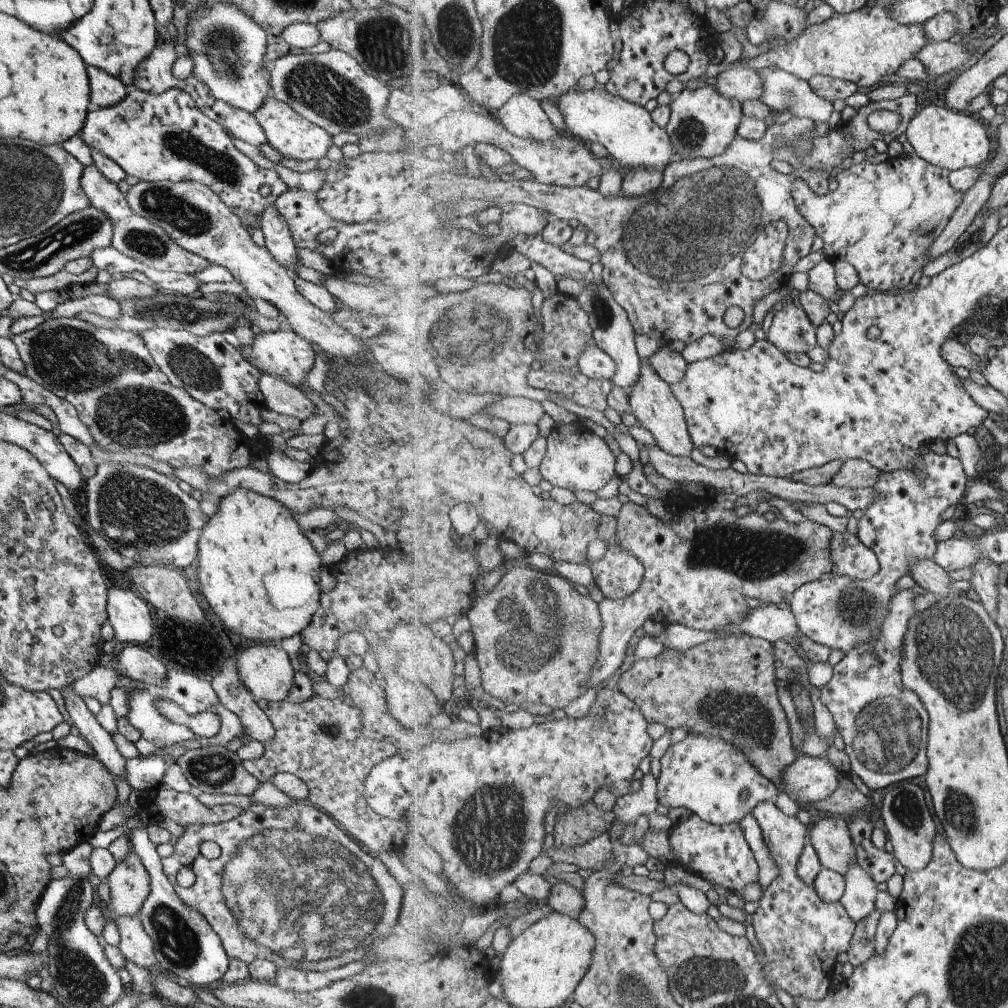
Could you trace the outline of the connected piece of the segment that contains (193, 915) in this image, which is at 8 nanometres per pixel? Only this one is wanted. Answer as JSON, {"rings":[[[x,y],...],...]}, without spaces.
{"rings":[[[146,827],[134,829],[128,834],[130,850],[143,863],[150,880],[150,891],[141,903],[135,916],[141,921],[145,934],[151,939],[156,966],[165,969],[187,982],[191,986],[207,986],[221,979],[227,970],[227,956],[219,937],[196,910],[188,907],[172,889],[163,874],[160,857],[155,846],[149,841]]]}

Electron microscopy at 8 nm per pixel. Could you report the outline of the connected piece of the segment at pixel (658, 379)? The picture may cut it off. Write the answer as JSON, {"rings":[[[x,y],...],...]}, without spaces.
{"rings":[[[648,359],[642,360],[639,380],[628,393],[632,413],[640,420],[641,426],[653,434],[655,442],[669,454],[682,457],[691,456],[691,452],[696,446],[688,430],[684,406],[674,393],[672,385],[655,372],[655,367],[651,366]]]}

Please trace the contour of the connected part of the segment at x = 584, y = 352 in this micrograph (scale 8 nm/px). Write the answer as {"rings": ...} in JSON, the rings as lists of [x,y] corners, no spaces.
{"rings":[[[593,340],[581,349],[579,368],[592,380],[612,380],[618,366],[615,359]]]}

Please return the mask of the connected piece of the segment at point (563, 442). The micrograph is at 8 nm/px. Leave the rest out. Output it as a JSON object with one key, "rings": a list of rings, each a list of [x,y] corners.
{"rings":[[[578,421],[566,425],[559,424],[548,435],[548,451],[540,469],[545,480],[555,487],[577,492],[597,492],[605,488],[611,478],[616,476],[615,459],[607,442],[591,432],[591,427]]]}

